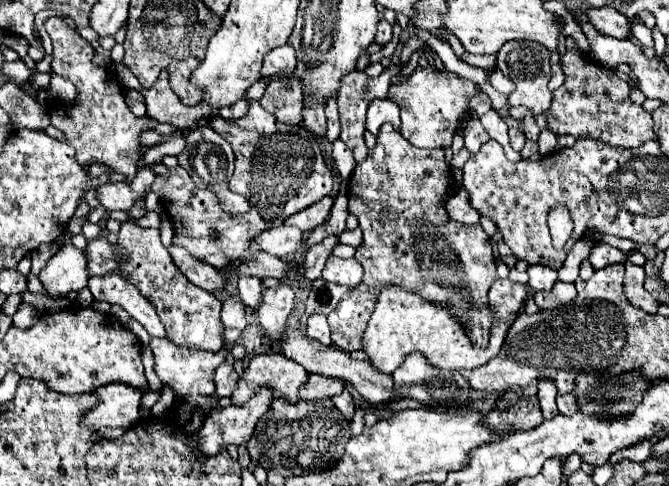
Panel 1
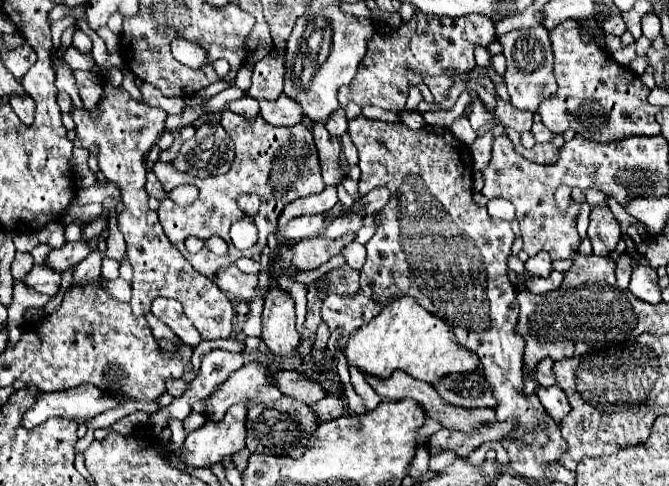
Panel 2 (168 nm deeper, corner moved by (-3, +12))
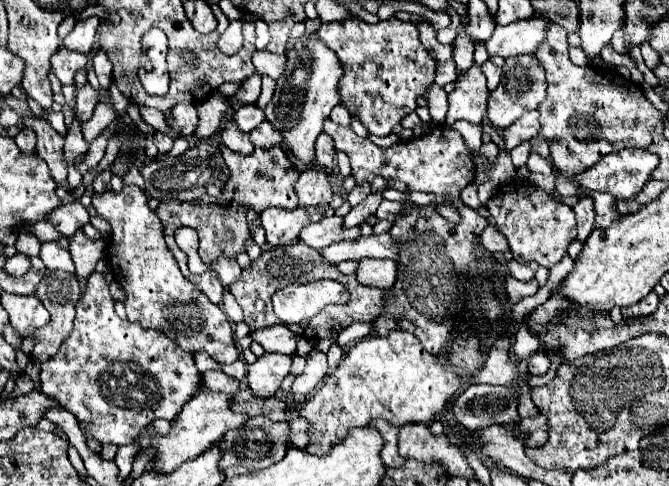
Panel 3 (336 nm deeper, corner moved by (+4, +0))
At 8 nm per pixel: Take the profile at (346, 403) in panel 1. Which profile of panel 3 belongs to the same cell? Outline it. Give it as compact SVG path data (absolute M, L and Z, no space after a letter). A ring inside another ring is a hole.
M293 418L289 420L289 436L287 436L287 444L289 448L305 448L309 444L309 422L303 418Z

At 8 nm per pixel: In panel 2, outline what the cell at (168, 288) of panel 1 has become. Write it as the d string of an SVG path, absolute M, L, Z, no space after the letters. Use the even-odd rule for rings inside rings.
M108 78L102 82L102 90L104 92L98 102L98 110L100 110L98 118L90 116L88 110L80 110L80 108L72 112L72 120L76 124L74 146L86 150L96 146L98 148L96 156L102 174L108 180L116 182L118 188L122 190L124 210L118 214L118 230L126 240L126 256L130 258L134 268L132 300L130 300L132 312L136 316L142 316L150 312L150 304L154 298L158 296L174 298L180 300L184 314L188 316L188 320L192 320L202 340L230 338L232 318L234 318L234 308L230 304L230 298L212 280L196 272L188 260L184 260L178 248L164 236L158 214L148 208L148 194L144 190L146 184L144 156L164 132L164 120L168 114L160 108L152 108L146 106L144 102L134 100L124 88L112 86Z

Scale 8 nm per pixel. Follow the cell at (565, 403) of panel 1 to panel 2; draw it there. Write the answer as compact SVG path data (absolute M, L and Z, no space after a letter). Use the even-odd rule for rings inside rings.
M558 386L540 388L538 390L538 398L540 398L542 406L552 414L552 418L556 418L554 422L560 422L570 412L570 404L568 404L564 392L558 390Z

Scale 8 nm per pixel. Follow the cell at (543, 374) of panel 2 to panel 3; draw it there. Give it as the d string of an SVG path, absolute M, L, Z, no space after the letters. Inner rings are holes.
M535 352L531 358L529 358L529 372L531 374L535 374L535 376L541 376L541 374L545 374L547 370L549 370L549 358L547 358L547 354L545 352Z

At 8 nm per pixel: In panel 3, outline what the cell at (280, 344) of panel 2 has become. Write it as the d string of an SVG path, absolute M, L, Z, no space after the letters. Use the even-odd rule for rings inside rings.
M267 352L265 356L257 358L257 362L249 364L247 368L247 382L257 398L271 398L277 394L283 378L289 374L291 356Z

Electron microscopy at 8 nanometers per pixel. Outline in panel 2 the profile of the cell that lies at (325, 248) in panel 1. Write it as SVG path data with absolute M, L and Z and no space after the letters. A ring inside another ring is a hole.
M362 208L356 210L356 214L352 216L338 216L334 218L326 230L324 230L324 238L328 240L336 240L348 232L358 232L362 228Z

